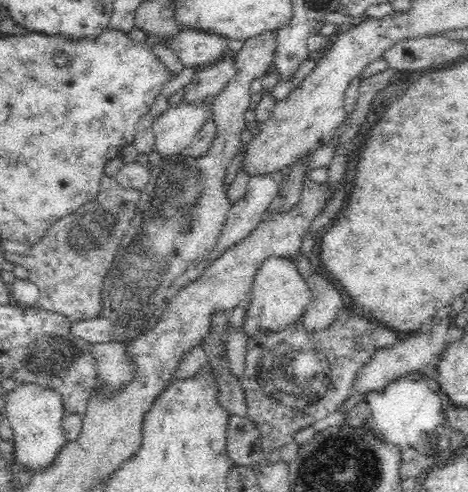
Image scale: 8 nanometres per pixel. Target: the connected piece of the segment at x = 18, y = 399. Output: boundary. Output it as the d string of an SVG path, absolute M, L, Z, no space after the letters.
M18 384L8 394L5 412L13 430L13 461L32 474L52 464L67 443L61 427L61 420L66 412L60 393L37 384Z

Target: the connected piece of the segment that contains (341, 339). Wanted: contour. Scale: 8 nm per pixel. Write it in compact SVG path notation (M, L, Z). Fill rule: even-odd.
M343 307L338 311L336 320L329 327L320 332L309 332L302 325L302 321L298 320L290 323L286 330L272 332L272 334L259 334L247 341L241 387L244 389L247 401L247 416L261 432L264 462L279 461L281 448L294 441L294 435L299 430L312 426L314 422L334 413L352 394L351 388L355 376L359 368L371 358L372 353L396 345L402 336L399 332L385 328L382 324L354 312L352 307Z

